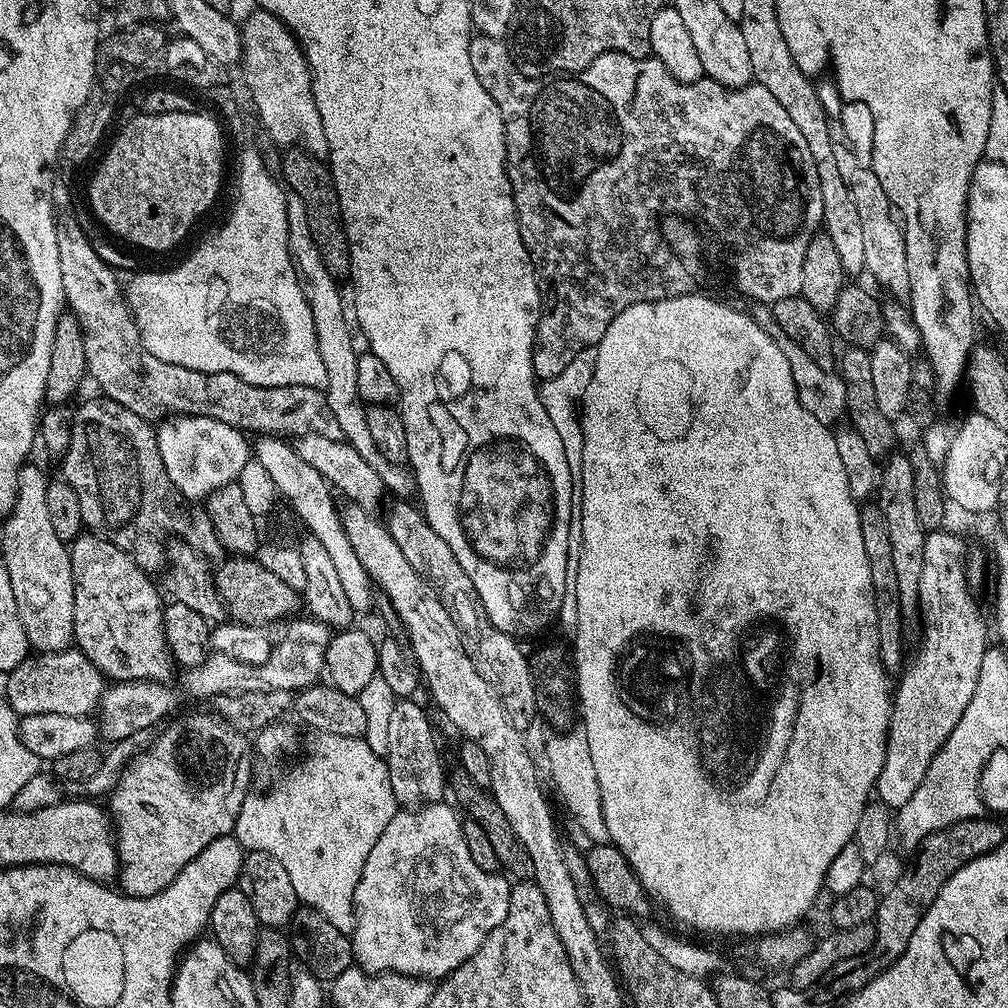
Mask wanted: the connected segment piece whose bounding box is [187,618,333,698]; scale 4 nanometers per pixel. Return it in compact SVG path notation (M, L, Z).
M311 618L303 619L293 619L287 625L289 628L281 634L280 640L278 636L273 643L266 662L247 664L241 660L235 660L232 656L212 654L203 664L197 664L187 673L189 686L200 696L219 698L241 692L273 692L274 690L294 694L317 683L325 671L324 659L333 633L322 622Z

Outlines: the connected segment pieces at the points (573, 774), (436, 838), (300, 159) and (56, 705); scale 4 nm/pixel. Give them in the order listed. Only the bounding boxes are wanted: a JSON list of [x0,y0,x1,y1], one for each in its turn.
[[544,730,609,844],[350,802,512,981],[280,150,350,277],[7,647,106,717]]

